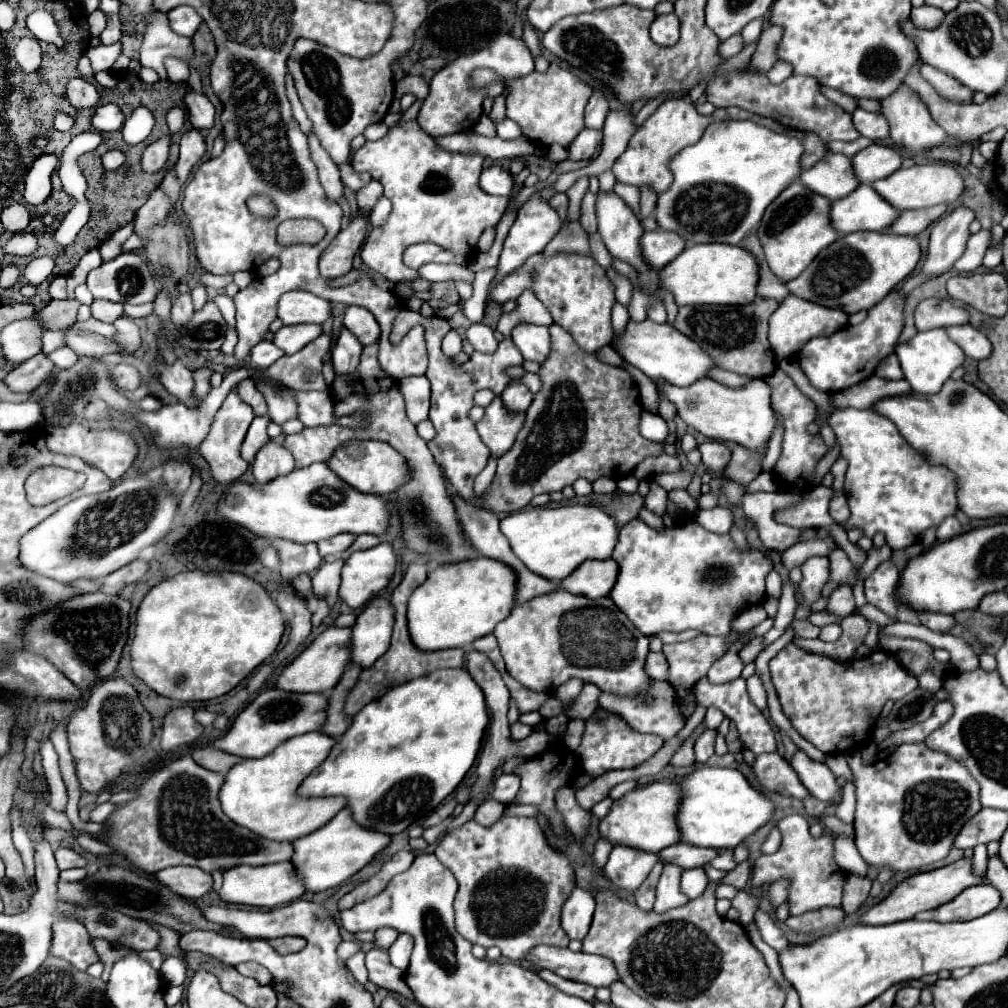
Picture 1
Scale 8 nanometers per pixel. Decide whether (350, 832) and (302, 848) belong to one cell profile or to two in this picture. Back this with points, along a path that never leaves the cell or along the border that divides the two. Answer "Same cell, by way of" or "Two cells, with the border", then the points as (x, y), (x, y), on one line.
Same cell, by way of (326, 839)

